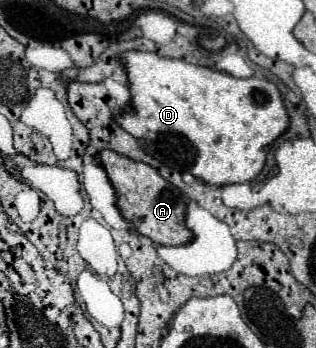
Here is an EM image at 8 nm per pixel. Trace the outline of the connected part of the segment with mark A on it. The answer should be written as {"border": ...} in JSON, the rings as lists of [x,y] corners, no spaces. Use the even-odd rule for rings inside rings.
{"border":[[[109,150],[101,152],[99,156],[103,162],[103,168],[107,170],[111,184],[117,190],[117,206],[121,208],[123,216],[135,224],[139,234],[143,234],[163,246],[181,246],[181,244],[191,242],[193,234],[185,226],[187,202],[177,186],[163,180],[161,174],[149,164],[135,162],[127,156],[121,156],[121,154],[115,154]]]}

